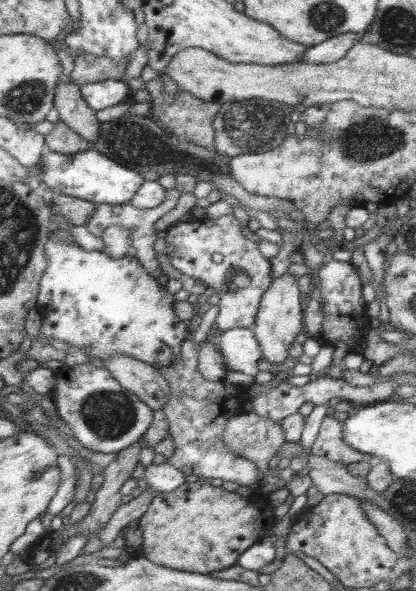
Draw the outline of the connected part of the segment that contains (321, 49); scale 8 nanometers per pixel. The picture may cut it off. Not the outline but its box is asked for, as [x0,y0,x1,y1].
[300,33,357,63]

